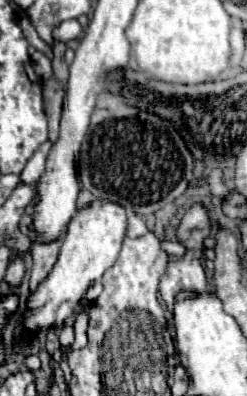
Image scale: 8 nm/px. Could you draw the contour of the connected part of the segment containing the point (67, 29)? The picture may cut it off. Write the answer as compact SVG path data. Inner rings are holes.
M75 18L61 22L61 24L53 30L53 38L55 38L55 40L63 40L63 42L69 42L69 40L79 38L79 36L81 36L81 24L79 24Z

